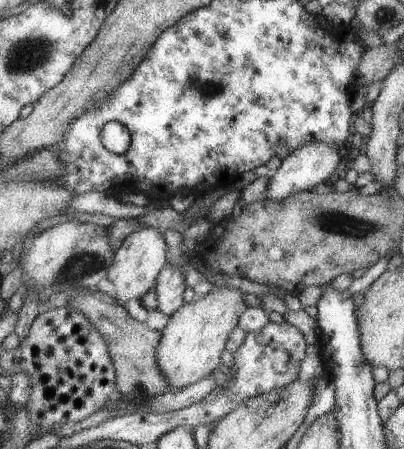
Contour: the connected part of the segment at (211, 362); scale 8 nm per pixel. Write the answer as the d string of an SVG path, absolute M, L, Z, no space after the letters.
M214 285L201 300L184 303L169 316L155 351L159 370L166 378L167 391L197 383L212 373L214 368L223 367L219 356L225 348L227 337L238 327L238 319L246 308L242 294L237 289Z

